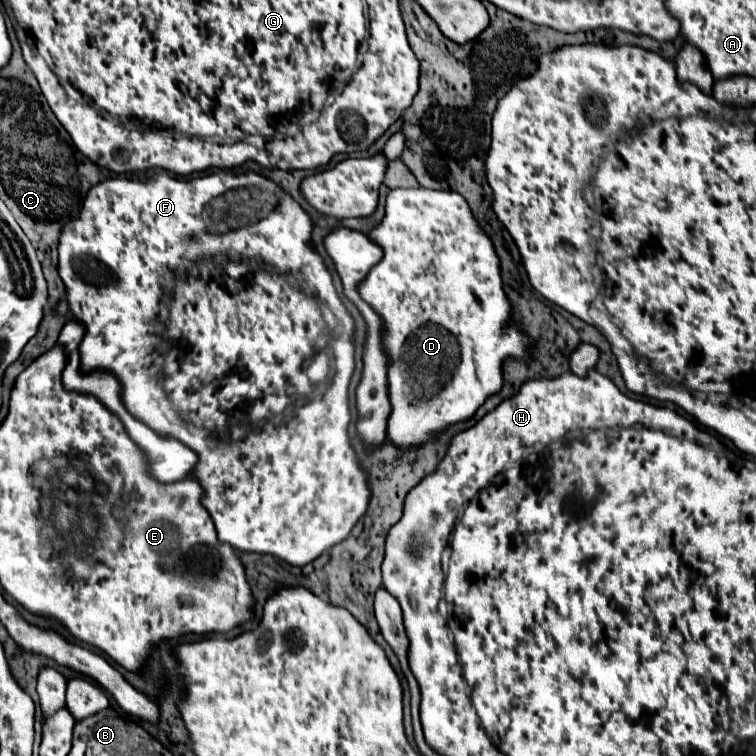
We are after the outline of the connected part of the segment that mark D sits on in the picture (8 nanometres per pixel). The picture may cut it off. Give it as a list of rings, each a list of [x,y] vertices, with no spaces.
[[[394,189],[388,193],[386,199],[386,215],[378,227],[372,229],[370,239],[376,241],[384,257],[382,261],[370,269],[368,277],[360,283],[360,295],[366,299],[374,311],[382,317],[384,321],[384,347],[388,347],[388,355],[392,357],[392,365],[388,365],[388,383],[390,383],[390,399],[392,399],[392,415],[388,419],[388,439],[394,445],[420,445],[426,441],[434,441],[436,431],[444,431],[448,425],[466,421],[470,419],[476,409],[494,393],[502,389],[502,363],[508,357],[516,359],[528,359],[528,335],[524,335],[518,325],[510,317],[510,301],[502,289],[502,279],[500,279],[500,267],[498,267],[498,255],[494,251],[492,241],[488,235],[480,229],[476,219],[470,213],[470,207],[466,199],[454,191],[432,191],[432,189]]]

